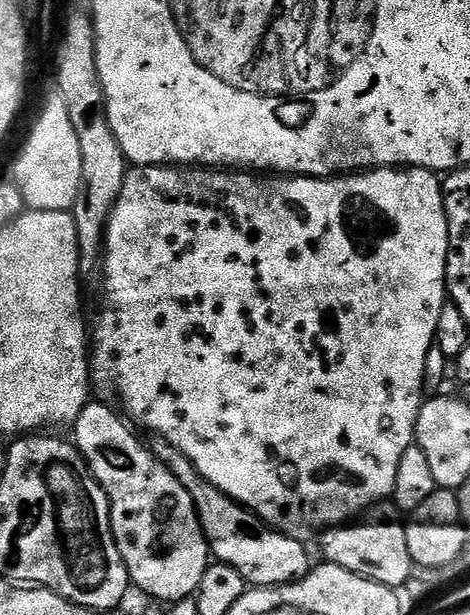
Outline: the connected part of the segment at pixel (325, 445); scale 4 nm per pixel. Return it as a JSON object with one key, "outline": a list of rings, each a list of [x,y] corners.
{"outline":[[[132,166],[132,167],[129,167],[129,169],[128,169],[128,173],[127,173],[127,174],[126,174],[126,178],[125,178],[125,179],[124,179],[124,185],[123,185],[123,186],[122,186],[122,192],[121,192],[121,193],[120,193],[120,194],[118,194],[118,198],[117,198],[117,199],[116,199],[116,205],[115,205],[115,206],[114,206],[114,210],[113,210],[113,211],[112,211],[112,213],[111,213],[111,214],[110,214],[110,218],[109,218],[109,219],[108,219],[108,229],[106,229],[106,231],[105,231],[105,232],[104,232],[104,251],[103,251],[103,253],[102,253],[102,276],[103,276],[103,272],[104,272],[104,305],[102,305],[102,306],[101,306],[101,308],[100,308],[100,313],[98,313],[98,314],[97,314],[97,316],[96,316],[96,328],[95,328],[95,324],[94,324],[94,327],[93,327],[93,328],[92,328],[92,329],[91,329],[91,332],[90,332],[90,380],[91,380],[91,383],[92,383],[92,384],[93,384],[93,385],[96,385],[96,384],[105,384],[105,386],[106,386],[106,387],[108,387],[108,388],[113,388],[113,390],[114,390],[114,391],[116,391],[116,392],[117,392],[117,394],[118,394],[118,395],[120,395],[120,400],[121,400],[121,402],[122,402],[122,403],[124,403],[124,408],[125,408],[125,409],[124,409],[124,408],[123,408],[123,411],[124,411],[124,412],[125,412],[125,413],[126,413],[126,416],[127,416],[127,412],[126,412],[126,411],[128,411],[128,416],[129,416],[129,417],[128,417],[128,416],[127,416],[127,419],[128,419],[128,420],[129,420],[129,421],[132,421],[132,420],[137,420],[137,422],[138,422],[138,423],[140,423],[140,424],[141,424],[141,426],[142,426],[142,427],[144,427],[144,428],[149,428],[149,429],[148,429],[148,430],[147,430],[147,431],[148,431],[148,432],[149,432],[149,433],[152,433],[152,434],[155,434],[155,435],[157,435],[157,436],[161,436],[161,437],[162,437],[162,438],[166,438],[166,442],[170,442],[170,446],[174,446],[174,447],[175,447],[175,448],[177,448],[177,449],[178,449],[178,450],[182,450],[182,454],[186,454],[186,458],[190,458],[190,462],[194,462],[194,466],[195,466],[195,467],[196,467],[196,469],[197,469],[197,470],[198,470],[198,474],[202,474],[202,478],[206,478],[206,482],[210,482],[210,486],[218,486],[218,490],[222,490],[222,494],[226,494],[226,495],[227,495],[227,496],[229,496],[229,498],[230,498],[230,499],[231,499],[231,500],[235,500],[235,501],[236,501],[236,503],[238,503],[238,504],[242,504],[242,505],[244,505],[244,507],[245,507],[245,508],[247,508],[247,509],[248,509],[248,511],[250,511],[250,512],[253,512],[253,513],[254,513],[254,515],[255,515],[255,516],[259,516],[259,517],[260,517],[260,519],[261,519],[261,520],[263,520],[263,521],[264,521],[264,523],[265,523],[265,524],[267,524],[267,525],[268,525],[268,527],[269,527],[269,528],[275,528],[275,529],[276,529],[276,531],[278,531],[278,532],[285,532],[285,534],[286,534],[286,535],[288,535],[288,536],[295,536],[295,537],[297,537],[297,538],[305,538],[305,537],[304,537],[304,536],[308,536],[308,535],[310,535],[310,534],[311,534],[311,532],[313,532],[313,534],[316,534],[316,533],[319,533],[319,532],[320,532],[320,531],[321,531],[321,530],[323,530],[323,529],[325,529],[325,528],[331,528],[331,527],[333,527],[333,526],[339,526],[339,525],[341,525],[341,524],[343,524],[343,523],[345,523],[345,522],[348,522],[348,521],[351,521],[351,520],[352,520],[352,519],[353,519],[353,518],[356,518],[356,517],[359,517],[359,516],[360,516],[360,515],[361,515],[361,513],[363,513],[363,512],[364,512],[364,511],[365,511],[365,510],[368,510],[368,509],[371,509],[371,508],[372,508],[372,507],[373,507],[373,506],[376,506],[376,505],[379,505],[379,504],[380,504],[380,503],[381,503],[381,502],[384,502],[384,501],[387,501],[387,500],[388,500],[388,499],[389,499],[389,497],[391,497],[391,494],[392,494],[392,491],[393,491],[393,490],[394,490],[394,478],[398,478],[398,462],[402,462],[402,454],[406,454],[406,450],[407,450],[407,449],[408,449],[408,447],[410,447],[410,445],[412,445],[412,443],[414,443],[414,441],[415,441],[415,438],[416,438],[416,423],[417,423],[417,422],[418,422],[418,414],[419,414],[419,413],[420,413],[420,406],[421,406],[421,403],[422,403],[422,397],[423,397],[423,396],[424,396],[424,395],[425,395],[425,390],[424,390],[424,371],[425,371],[425,370],[426,370],[426,354],[430,354],[430,350],[431,350],[431,349],[432,349],[432,348],[433,348],[433,346],[434,346],[434,345],[435,345],[435,342],[436,342],[436,331],[437,331],[437,330],[438,330],[438,314],[442,314],[442,306],[443,306],[443,305],[444,305],[444,303],[445,303],[445,302],[446,302],[446,285],[447,285],[447,282],[448,282],[448,279],[447,279],[447,278],[446,278],[446,266],[447,266],[447,265],[448,265],[448,219],[447,219],[447,218],[446,218],[446,206],[445,206],[445,205],[444,205],[444,189],[443,189],[443,187],[442,187],[442,180],[441,180],[441,177],[440,177],[440,176],[439,176],[439,175],[437,175],[437,173],[434,173],[434,172],[428,172],[428,171],[427,171],[427,170],[425,170],[425,168],[406,168],[406,167],[403,167],[403,168],[374,168],[374,169],[371,169],[371,170],[364,170],[364,171],[361,171],[361,172],[360,172],[360,173],[359,173],[359,174],[344,174],[344,175],[341,175],[341,176],[340,176],[340,177],[339,177],[339,178],[317,178],[317,177],[314,177],[314,176],[293,176],[293,175],[289,175],[289,176],[288,176],[288,177],[287,177],[287,178],[277,178],[277,177],[276,177],[276,176],[275,176],[275,175],[272,175],[272,174],[253,174],[253,173],[252,173],[252,172],[251,172],[251,171],[248,171],[248,170],[205,170],[205,169],[204,169],[204,168],[203,168],[203,167],[200,167],[200,166]]]}

